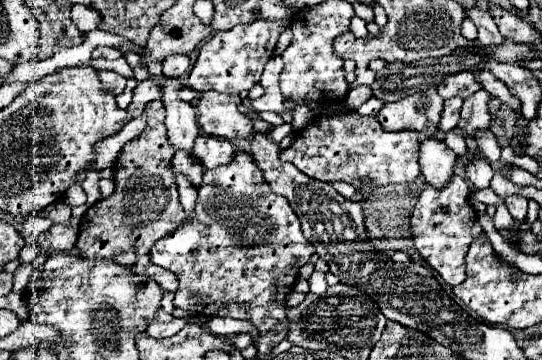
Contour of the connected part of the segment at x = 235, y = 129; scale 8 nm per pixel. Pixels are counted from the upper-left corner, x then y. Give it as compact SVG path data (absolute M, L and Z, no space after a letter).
M204 91L196 101L198 123L206 135L224 139L244 139L254 133L252 119L238 111L238 95L224 95L218 91Z

